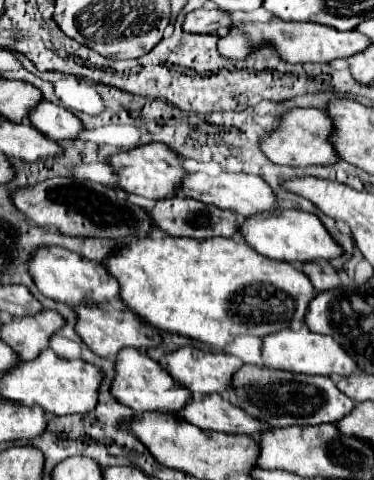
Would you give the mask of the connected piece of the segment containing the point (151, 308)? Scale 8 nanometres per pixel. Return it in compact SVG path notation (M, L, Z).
M135 239L107 259L107 269L119 279L121 299L149 325L177 333L223 351L237 335L267 337L281 329L299 329L305 321L315 289L301 267L271 261L243 239Z

